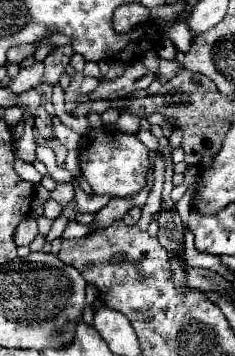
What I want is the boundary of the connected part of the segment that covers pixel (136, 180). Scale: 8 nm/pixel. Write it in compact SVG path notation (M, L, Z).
M115 125L91 127L79 145L79 167L95 195L109 193L111 197L129 197L145 187L149 171L149 149L137 135L119 131Z

